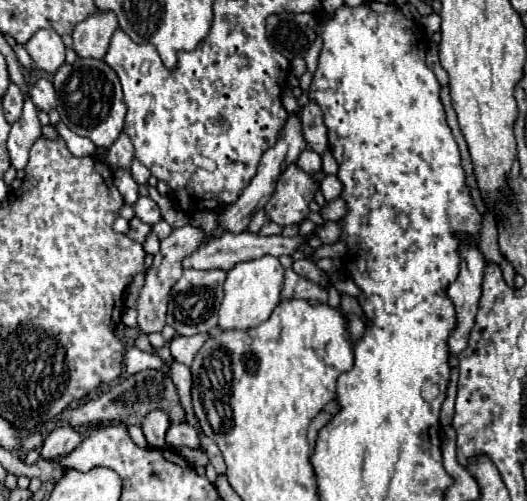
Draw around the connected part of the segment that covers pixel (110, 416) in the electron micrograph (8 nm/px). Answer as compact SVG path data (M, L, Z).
M145 370L139 374L133 374L129 378L125 378L121 384L113 386L109 392L101 394L97 400L91 400L89 404L83 404L79 408L65 408L65 412L61 412L57 418L71 424L73 428L79 426L105 426L111 422L123 422L123 424L137 424L141 426L143 418L147 412L155 410L155 408L163 408L167 410L171 422L183 422L185 414L179 406L179 398L175 392L175 386L171 382L171 378L163 376L157 370Z

